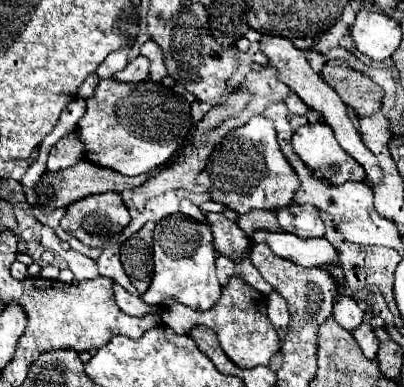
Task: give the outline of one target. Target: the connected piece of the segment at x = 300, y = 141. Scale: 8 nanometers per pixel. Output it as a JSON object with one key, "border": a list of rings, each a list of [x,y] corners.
{"border":[[[316,122],[316,124],[308,124],[308,126],[298,128],[298,130],[294,132],[294,136],[292,136],[292,148],[294,148],[294,152],[298,154],[298,158],[304,162],[304,166],[306,166],[308,170],[312,170],[318,178],[326,180],[326,182],[332,184],[332,186],[340,186],[340,184],[348,182],[348,180],[362,182],[362,180],[366,178],[364,168],[362,168],[352,156],[348,156],[348,154],[340,148],[340,144],[336,142],[334,132],[330,130],[328,124]]]}

